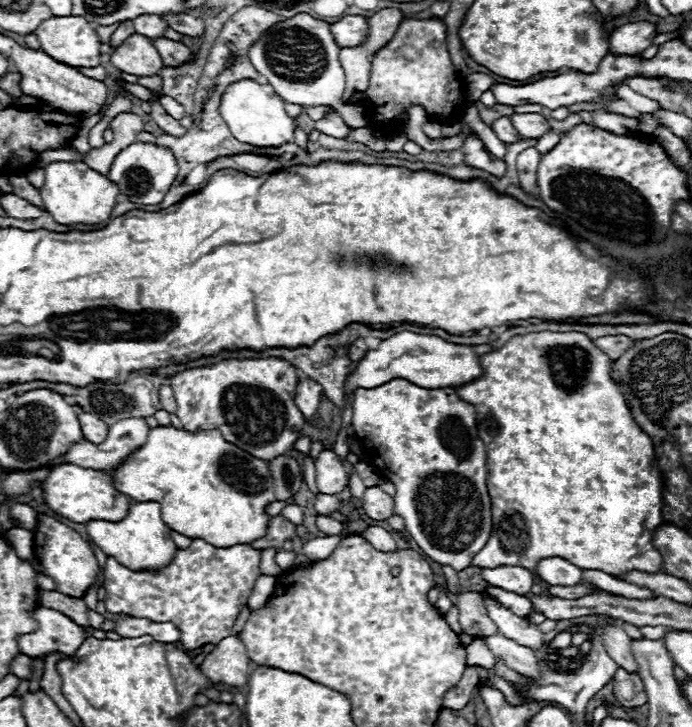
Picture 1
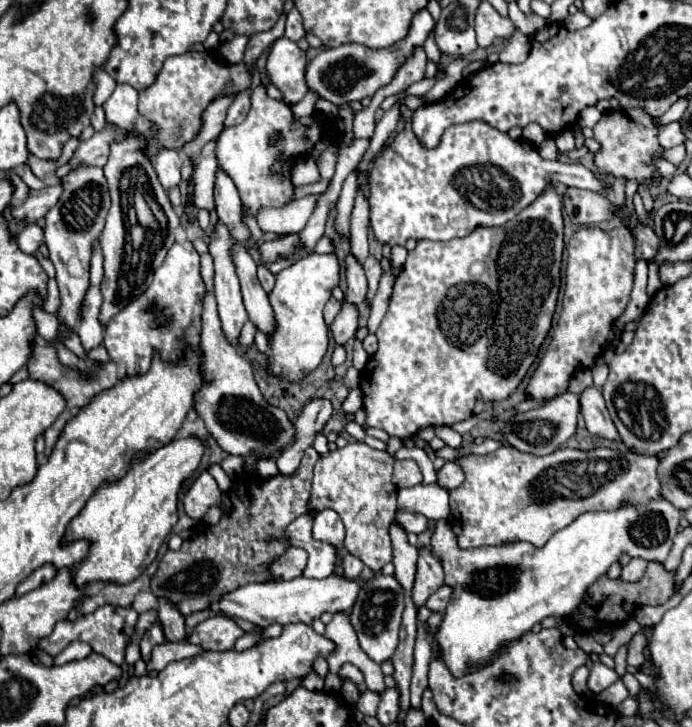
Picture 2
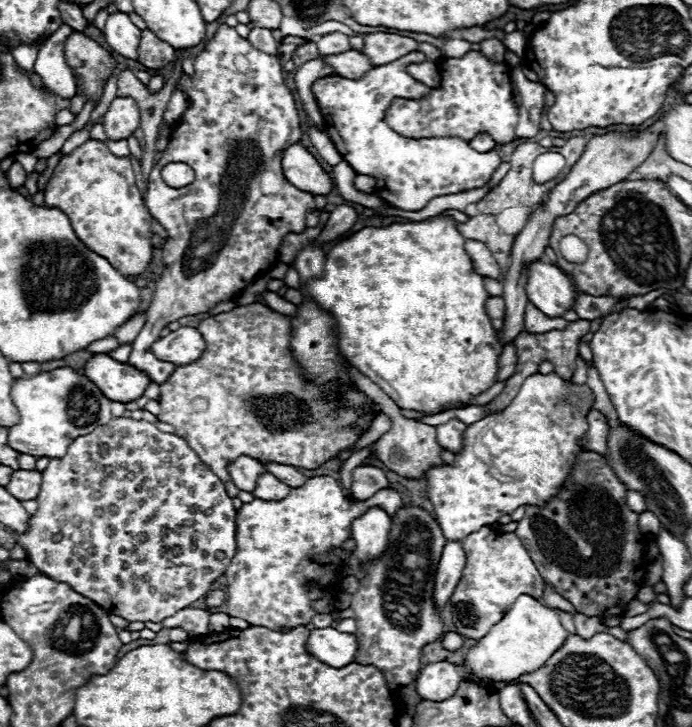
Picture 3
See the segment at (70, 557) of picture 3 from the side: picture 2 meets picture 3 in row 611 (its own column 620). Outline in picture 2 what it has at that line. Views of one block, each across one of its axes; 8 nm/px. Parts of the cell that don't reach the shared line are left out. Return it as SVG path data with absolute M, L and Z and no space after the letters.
M620 108L608 110L602 114L598 124L592 128L594 140L600 144L600 150L594 152L594 166L598 174L636 180L638 186L652 188L660 184L660 174L656 170L656 162L662 160L664 148L658 144L658 132L664 130L662 124L656 122L644 108Z

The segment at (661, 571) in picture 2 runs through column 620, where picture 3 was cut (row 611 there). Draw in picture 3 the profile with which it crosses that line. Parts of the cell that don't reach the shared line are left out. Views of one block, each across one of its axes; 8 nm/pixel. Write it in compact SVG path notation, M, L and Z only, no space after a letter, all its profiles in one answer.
M580 452L584 454L584 460L580 460L572 474L566 478L566 482L562 484L560 492L550 500L546 502L544 506L526 506L526 514L524 518L518 522L518 528L516 528L516 536L522 540L524 548L528 550L528 554L532 556L540 576L544 578L544 582L552 584L556 588L556 592L560 596L564 596L568 602L574 604L574 608L578 612L584 612L586 616L600 616L600 618L606 618L606 616L622 616L626 612L626 606L632 598L636 598L638 590L644 586L644 574L646 574L646 564L642 564L642 548L644 548L644 540L646 536L640 532L640 526L638 526L638 514L632 512L628 506L626 506L626 490L624 484L620 484L620 480L616 480L616 474L608 468L608 462L604 460L604 456L596 454L596 452Z

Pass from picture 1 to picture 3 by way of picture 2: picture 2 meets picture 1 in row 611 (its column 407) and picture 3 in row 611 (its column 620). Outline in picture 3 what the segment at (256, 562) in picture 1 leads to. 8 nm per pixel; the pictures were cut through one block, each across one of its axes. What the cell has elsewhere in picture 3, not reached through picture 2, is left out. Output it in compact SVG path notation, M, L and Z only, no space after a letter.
M184 608L180 612L176 612L174 616L164 618L162 626L164 628L184 628L188 632L190 638L196 636L204 636L208 634L208 620L210 620L210 612L208 610L198 610L198 608Z

